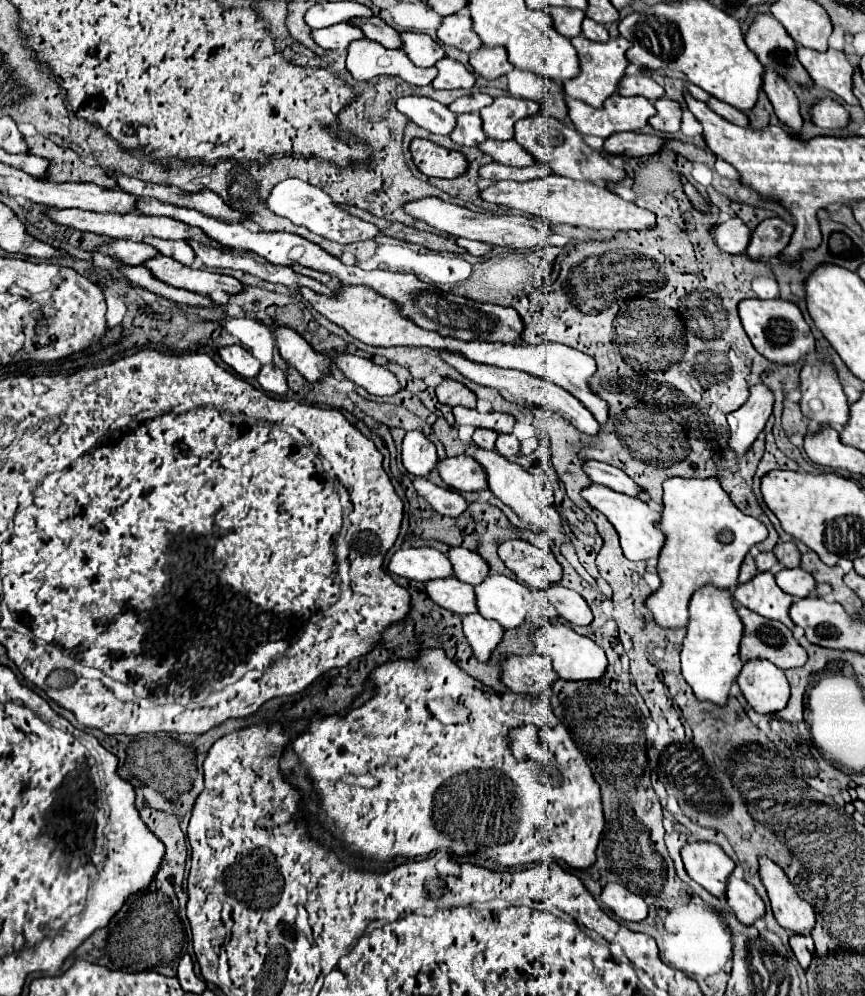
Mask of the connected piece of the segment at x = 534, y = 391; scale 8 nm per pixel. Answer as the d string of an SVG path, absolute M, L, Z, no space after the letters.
M441 352L441 356L445 358L445 362L455 366L457 370L461 370L463 376L471 378L473 382L497 388L501 392L501 396L509 402L515 402L515 404L521 404L521 406L543 406L543 408L555 410L561 416L565 416L569 422L573 422L573 426L577 426L585 434L597 434L597 430L599 430L599 422L593 418L593 414L575 396L571 396L567 390L555 386L549 380L543 380L543 378L537 378L537 376L531 376L531 374L525 374L525 372L519 372L519 370L503 370L503 368L497 368L497 366L477 364L477 362L471 362L467 358L463 358L461 354Z

